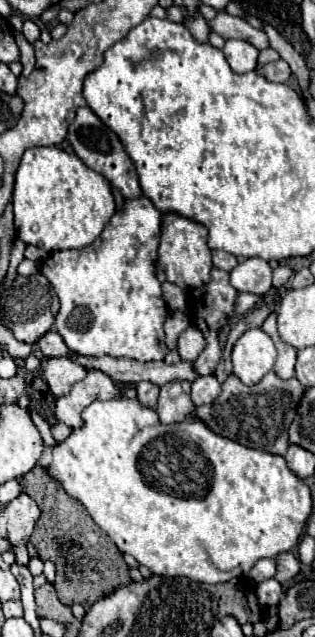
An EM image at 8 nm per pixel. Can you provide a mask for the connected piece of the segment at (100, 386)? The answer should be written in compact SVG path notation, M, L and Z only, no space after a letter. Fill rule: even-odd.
M94 369L88 371L86 379L78 381L72 391L56 401L56 419L68 427L82 427L82 409L96 399L136 399L136 389L128 383L118 383L106 373Z

